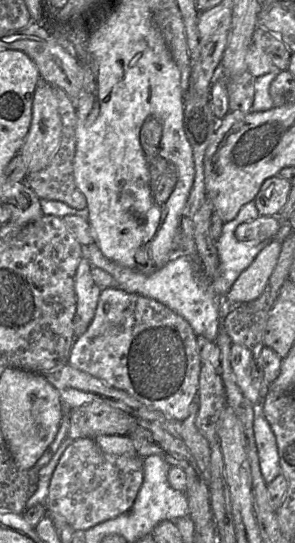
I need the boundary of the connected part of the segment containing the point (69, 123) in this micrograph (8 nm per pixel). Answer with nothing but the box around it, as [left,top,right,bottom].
[25,87,87,210]

